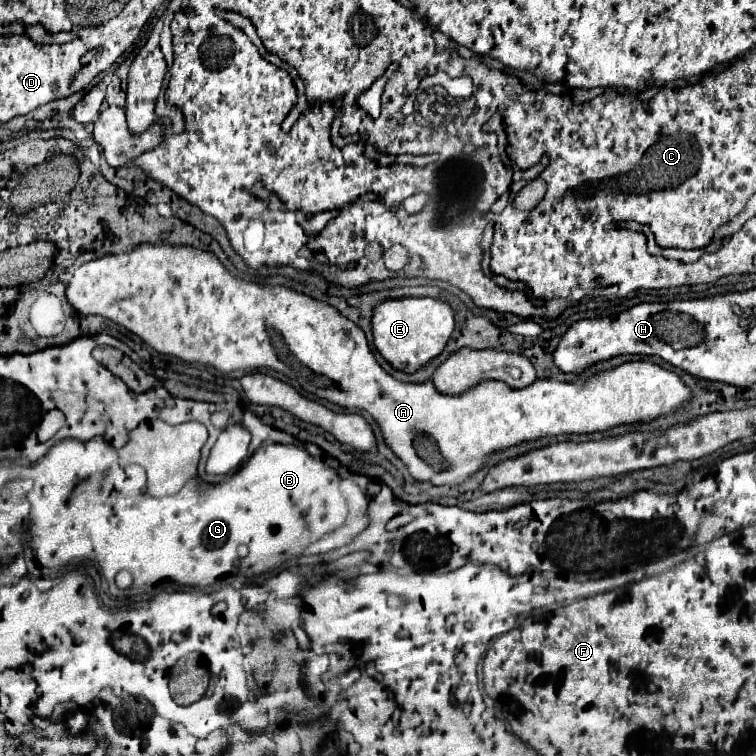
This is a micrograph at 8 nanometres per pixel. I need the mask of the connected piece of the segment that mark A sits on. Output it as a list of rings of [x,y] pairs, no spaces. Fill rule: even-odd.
[[[142,243],[142,245],[136,245],[132,247],[130,251],[126,253],[108,253],[108,255],[102,255],[98,259],[92,259],[88,263],[84,263],[82,267],[78,267],[78,271],[74,273],[74,277],[70,279],[68,283],[68,289],[66,289],[66,297],[70,301],[70,305],[82,313],[82,315],[100,315],[100,317],[106,317],[118,325],[124,325],[130,333],[138,335],[144,343],[148,343],[152,349],[156,349],[158,353],[164,353],[164,355],[174,355],[186,363],[204,363],[204,365],[212,365],[214,369],[222,371],[222,373],[232,373],[232,371],[256,371],[256,369],[274,369],[274,371],[280,371],[288,377],[294,377],[300,381],[300,385],[304,387],[304,391],[320,397],[320,399],[326,399],[330,403],[336,403],[344,409],[364,409],[368,411],[374,421],[380,425],[380,431],[384,435],[384,441],[388,443],[388,447],[406,463],[410,475],[416,479],[416,481],[432,481],[434,485],[458,485],[462,483],[466,477],[470,477],[472,473],[476,473],[482,465],[484,465],[484,459],[486,455],[498,451],[498,449],[506,449],[506,447],[512,447],[512,445],[518,445],[522,441],[530,441],[530,439],[538,439],[538,437],[544,437],[544,435],[560,435],[560,433],[592,433],[592,431],[606,431],[606,429],[612,429],[616,425],[624,425],[624,423],[636,423],[636,421],[646,421],[646,419],[654,419],[658,415],[664,415],[664,413],[670,413],[674,409],[680,409],[688,399],[690,399],[690,389],[684,385],[684,381],[672,373],[672,371],[666,371],[662,369],[660,365],[654,365],[650,361],[628,361],[628,363],[622,363],[610,371],[600,371],[592,377],[588,377],[584,383],[562,383],[562,381],[552,381],[552,379],[536,379],[532,385],[524,387],[524,389],[512,389],[508,387],[506,383],[502,381],[482,381],[474,387],[470,387],[470,391],[464,391],[460,395],[444,395],[444,393],[438,393],[436,387],[432,385],[432,381],[424,381],[424,383],[402,383],[394,377],[390,377],[380,365],[378,361],[374,359],[374,353],[370,351],[368,343],[366,343],[366,337],[364,337],[364,331],[352,323],[348,317],[340,315],[340,311],[336,311],[336,307],[330,307],[328,303],[322,303],[322,301],[316,301],[304,293],[298,293],[290,287],[282,287],[278,285],[278,291],[270,291],[270,287],[266,285],[260,285],[260,283],[254,283],[254,281],[244,281],[244,279],[238,279],[234,277],[232,273],[226,271],[226,267],[218,261],[218,257],[210,251],[200,251],[196,247],[190,247],[190,245],[154,245],[154,243]],[[268,329],[274,329],[278,331],[284,341],[288,343],[288,349],[290,353],[308,369],[308,377],[302,377],[298,373],[294,373],[288,365],[284,365],[278,357],[276,357],[276,351],[274,347],[270,345],[270,335],[268,335]],[[418,433],[426,433],[430,435],[436,443],[438,443],[438,451],[442,455],[442,469],[436,469],[432,465],[428,465],[424,459],[420,459],[412,447],[412,439],[418,435]]]

